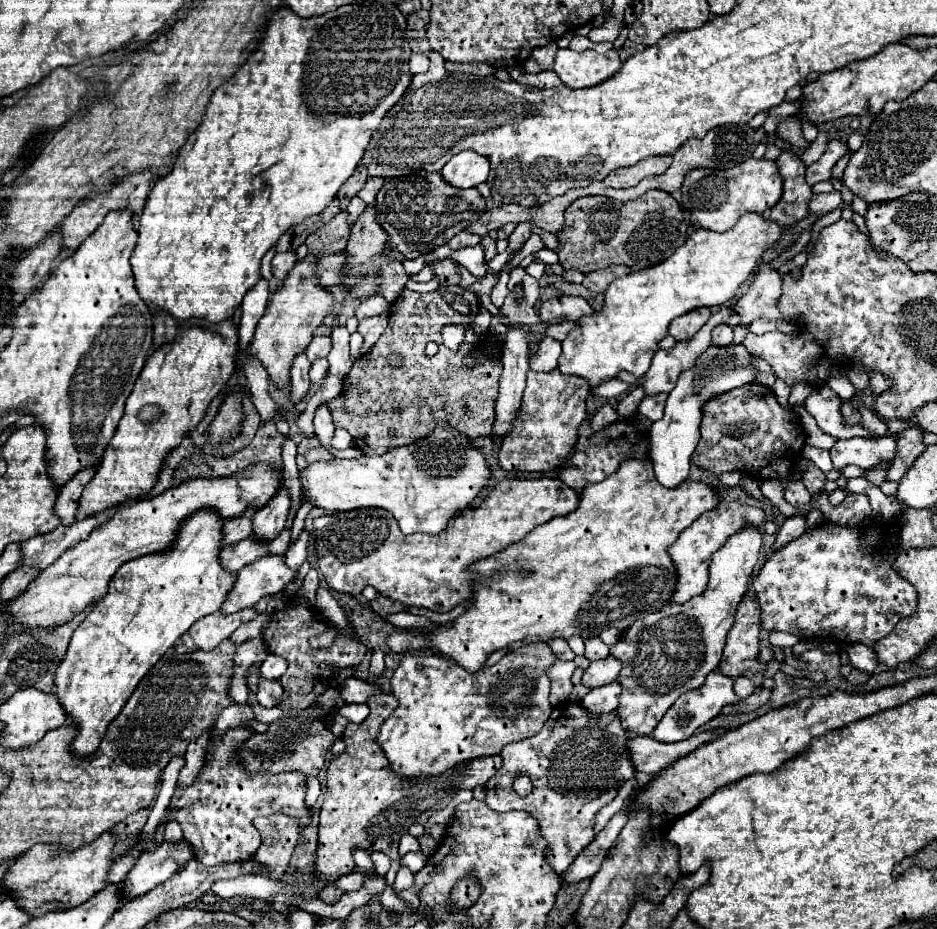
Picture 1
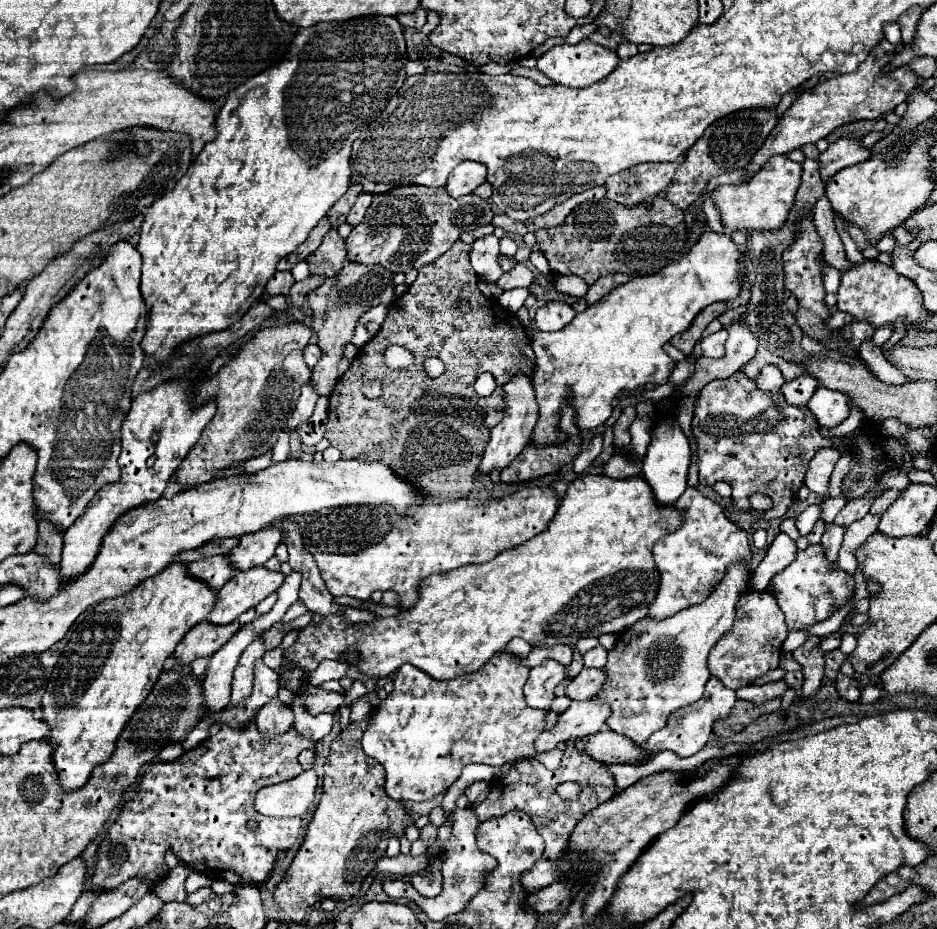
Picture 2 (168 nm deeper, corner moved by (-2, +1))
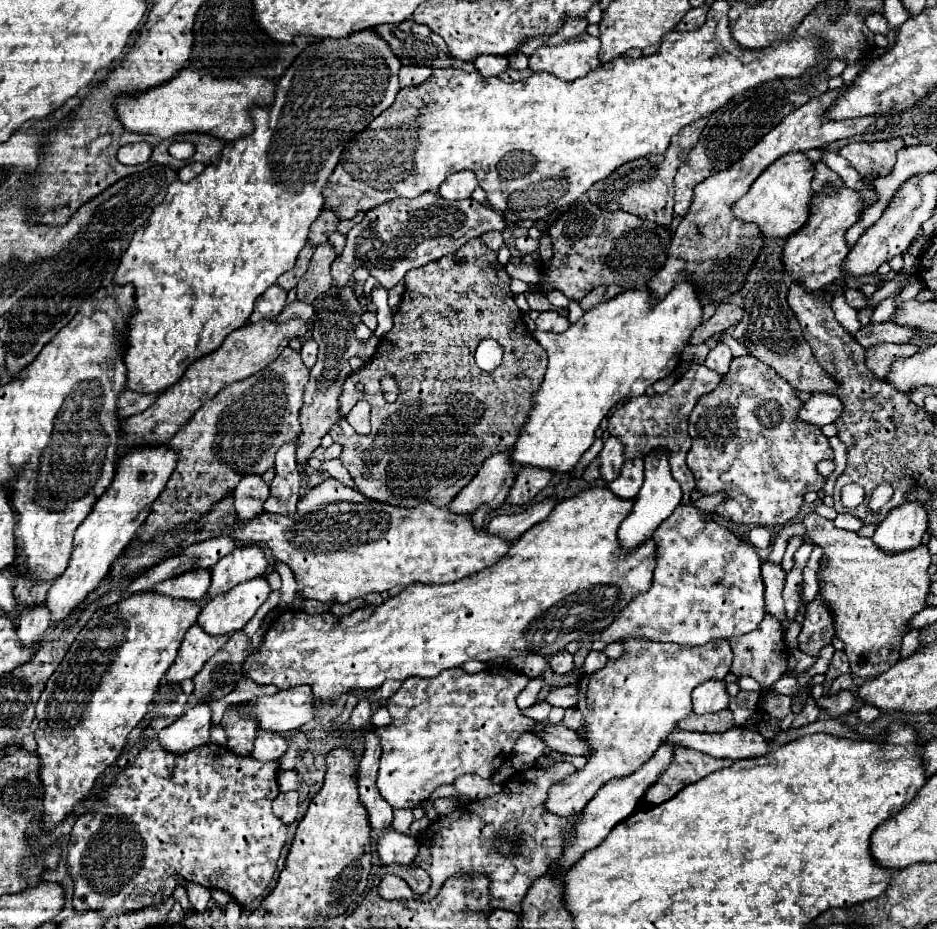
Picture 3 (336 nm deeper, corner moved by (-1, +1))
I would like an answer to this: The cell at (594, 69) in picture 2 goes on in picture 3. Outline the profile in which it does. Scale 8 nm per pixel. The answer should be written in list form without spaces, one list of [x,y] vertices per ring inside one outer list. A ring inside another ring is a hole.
[[[581,34],[557,46],[541,46],[529,56],[533,72],[551,72],[561,80],[575,80],[601,66],[601,42],[591,34]]]

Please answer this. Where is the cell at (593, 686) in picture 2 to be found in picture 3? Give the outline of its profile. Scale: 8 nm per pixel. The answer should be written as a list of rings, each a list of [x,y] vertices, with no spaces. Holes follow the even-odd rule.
[[[565,686],[565,688],[553,688],[547,694],[547,702],[551,706],[559,706],[559,708],[571,708],[575,706],[575,700],[579,696],[579,688],[577,686]]]

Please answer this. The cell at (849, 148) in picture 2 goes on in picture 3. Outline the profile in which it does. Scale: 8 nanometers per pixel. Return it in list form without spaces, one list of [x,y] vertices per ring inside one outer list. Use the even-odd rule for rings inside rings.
[[[901,138],[887,140],[887,142],[853,142],[839,150],[843,158],[851,162],[851,166],[861,176],[887,176],[893,172],[897,152],[905,148],[905,142]]]

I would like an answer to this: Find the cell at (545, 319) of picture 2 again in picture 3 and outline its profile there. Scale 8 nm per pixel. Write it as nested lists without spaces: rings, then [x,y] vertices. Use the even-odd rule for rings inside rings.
[[[541,312],[537,318],[537,328],[545,332],[565,332],[569,326],[569,320],[557,312]]]

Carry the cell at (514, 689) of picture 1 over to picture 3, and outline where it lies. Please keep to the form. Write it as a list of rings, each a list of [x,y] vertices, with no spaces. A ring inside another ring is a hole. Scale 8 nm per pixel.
[[[461,668],[443,670],[435,678],[407,678],[387,702],[393,724],[379,728],[383,754],[377,774],[377,788],[381,798],[393,808],[415,808],[425,802],[435,788],[453,784],[463,774],[491,778],[511,754],[515,740],[527,732],[531,724],[535,724],[535,720],[525,718],[515,704],[517,694],[527,686],[529,680],[529,676],[513,670],[497,670],[495,674],[483,670],[477,674],[467,674]]]

